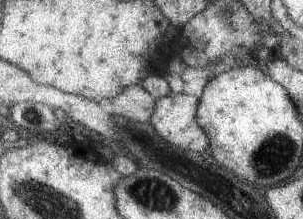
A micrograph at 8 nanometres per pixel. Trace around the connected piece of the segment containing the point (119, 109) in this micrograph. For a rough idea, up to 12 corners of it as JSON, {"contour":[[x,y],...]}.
{"contour":[[142,85],[106,102],[115,115],[150,122],[156,101]]}

